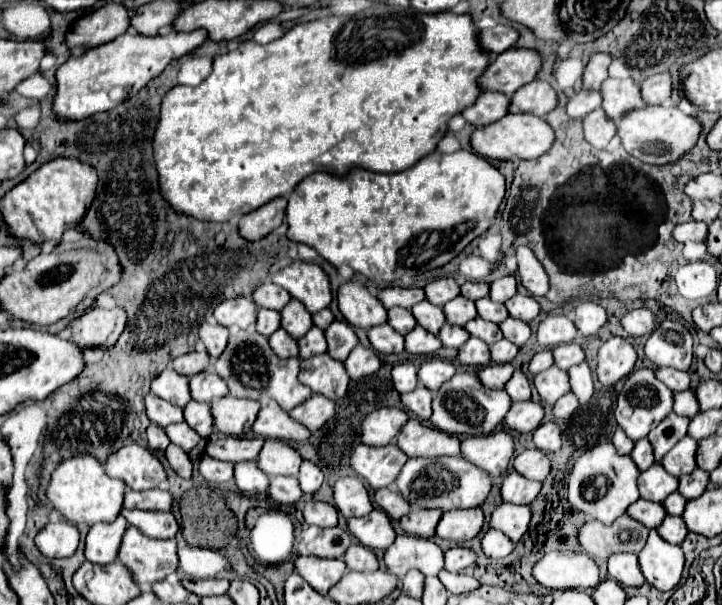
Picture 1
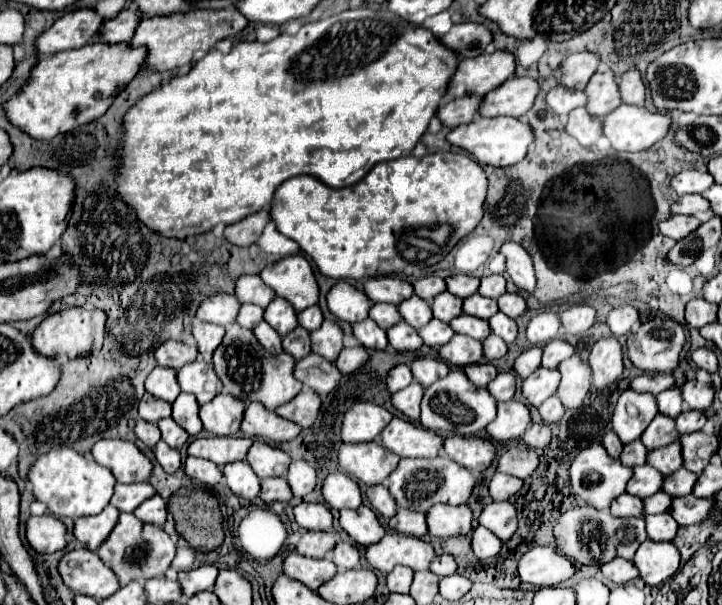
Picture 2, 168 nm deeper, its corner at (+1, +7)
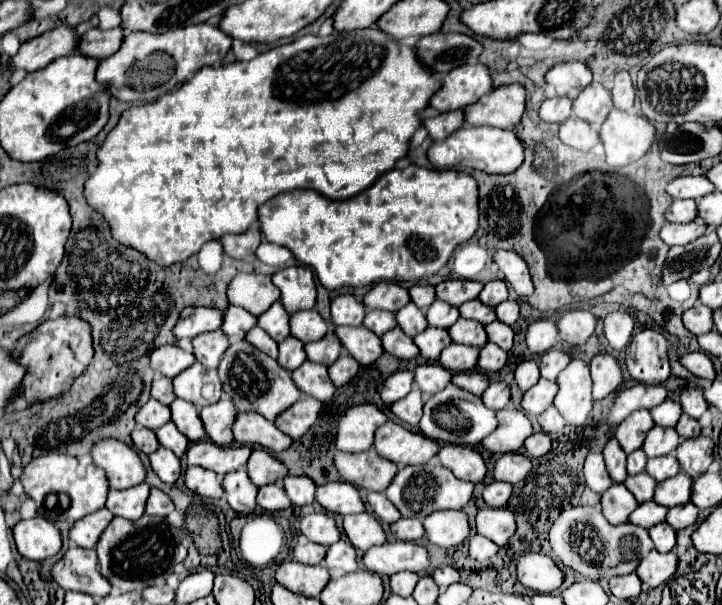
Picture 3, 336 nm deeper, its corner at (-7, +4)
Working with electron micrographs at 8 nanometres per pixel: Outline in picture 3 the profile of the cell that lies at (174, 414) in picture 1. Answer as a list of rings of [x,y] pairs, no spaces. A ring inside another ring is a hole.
[[[151,398],[145,406],[139,408],[139,412],[135,414],[135,420],[137,420],[137,424],[141,424],[143,428],[157,430],[157,428],[161,428],[163,424],[167,424],[167,422],[171,420],[169,406],[163,406],[161,402],[157,402],[157,400]]]

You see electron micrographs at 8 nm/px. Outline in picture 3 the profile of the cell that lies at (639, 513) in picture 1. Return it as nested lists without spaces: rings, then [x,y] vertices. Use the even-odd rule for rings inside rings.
[[[613,484],[601,494],[601,506],[603,516],[611,524],[623,524],[627,522],[629,514],[639,506],[639,502],[633,500],[633,494],[623,484]]]

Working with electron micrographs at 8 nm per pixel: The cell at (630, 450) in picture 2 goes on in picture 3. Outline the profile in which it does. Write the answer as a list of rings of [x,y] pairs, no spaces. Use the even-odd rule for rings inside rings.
[[[641,450],[631,452],[631,454],[627,456],[627,474],[629,474],[629,476],[641,474],[643,468],[645,468],[645,464],[647,464],[647,456],[645,456],[645,452],[641,452]]]

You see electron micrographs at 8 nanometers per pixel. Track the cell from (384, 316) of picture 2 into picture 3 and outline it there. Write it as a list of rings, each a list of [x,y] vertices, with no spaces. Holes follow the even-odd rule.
[[[367,310],[363,318],[363,326],[375,332],[377,336],[383,336],[387,330],[395,328],[397,322],[393,320],[393,312],[381,312],[381,310]]]

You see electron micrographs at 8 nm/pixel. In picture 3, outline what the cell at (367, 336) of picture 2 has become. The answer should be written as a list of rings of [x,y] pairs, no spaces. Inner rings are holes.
[[[337,326],[335,328],[335,336],[339,338],[339,342],[345,346],[345,350],[361,364],[361,366],[369,366],[373,364],[381,354],[381,338],[375,336],[373,332],[369,332],[367,328],[359,326],[359,328],[351,328],[351,326]]]

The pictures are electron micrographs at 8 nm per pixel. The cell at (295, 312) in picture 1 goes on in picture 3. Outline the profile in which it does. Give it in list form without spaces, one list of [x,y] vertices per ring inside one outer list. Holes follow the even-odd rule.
[[[275,302],[257,318],[257,326],[263,328],[279,344],[289,336],[289,314],[285,312],[285,308],[281,308],[281,302]]]

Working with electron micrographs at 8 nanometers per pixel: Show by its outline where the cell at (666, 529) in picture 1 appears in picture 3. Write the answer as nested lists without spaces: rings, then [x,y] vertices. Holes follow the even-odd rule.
[[[661,522],[661,524],[653,526],[653,528],[649,528],[647,532],[649,532],[649,536],[651,536],[651,540],[653,540],[657,552],[669,552],[669,550],[673,550],[675,530],[669,528],[669,524]]]

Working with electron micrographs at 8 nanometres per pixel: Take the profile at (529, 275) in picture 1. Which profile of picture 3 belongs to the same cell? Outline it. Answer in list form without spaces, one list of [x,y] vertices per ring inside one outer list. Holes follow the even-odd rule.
[[[497,250],[493,254],[493,262],[499,266],[505,282],[509,282],[513,286],[513,290],[517,292],[519,298],[527,298],[533,294],[533,282],[529,276],[529,268],[525,264],[525,260],[521,256],[517,256],[517,252],[513,250]]]

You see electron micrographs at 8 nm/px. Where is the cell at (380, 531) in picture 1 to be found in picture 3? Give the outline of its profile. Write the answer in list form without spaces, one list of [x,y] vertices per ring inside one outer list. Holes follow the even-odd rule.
[[[369,512],[345,516],[343,530],[349,536],[349,542],[363,552],[369,550],[371,546],[385,544],[385,532],[383,532],[379,520]]]

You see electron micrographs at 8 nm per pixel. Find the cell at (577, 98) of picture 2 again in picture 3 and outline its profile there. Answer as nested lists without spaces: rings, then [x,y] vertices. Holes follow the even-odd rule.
[[[559,96],[547,98],[547,100],[541,102],[539,118],[541,118],[543,122],[557,122],[557,124],[561,124],[561,122],[565,122],[565,120],[569,118],[569,114],[571,114],[571,104],[573,104],[573,102],[571,102],[569,98],[559,98]]]

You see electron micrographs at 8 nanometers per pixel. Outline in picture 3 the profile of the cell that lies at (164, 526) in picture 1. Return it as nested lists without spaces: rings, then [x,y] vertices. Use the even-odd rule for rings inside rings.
[[[151,488],[145,512],[153,516],[167,516],[171,510],[173,510],[173,502],[169,500],[169,496],[157,488]]]

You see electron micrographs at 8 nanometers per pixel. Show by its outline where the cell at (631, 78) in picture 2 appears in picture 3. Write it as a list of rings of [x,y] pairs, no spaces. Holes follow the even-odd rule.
[[[619,72],[615,76],[613,90],[611,90],[611,98],[613,98],[613,108],[617,108],[617,110],[629,112],[633,108],[635,88],[633,88],[633,82],[631,82],[629,72]]]

